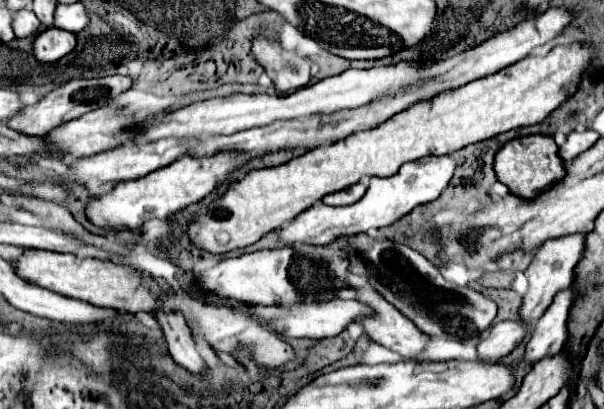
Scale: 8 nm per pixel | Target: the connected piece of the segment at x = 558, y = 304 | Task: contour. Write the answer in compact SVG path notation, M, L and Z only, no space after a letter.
M573 286L555 296L553 304L535 324L531 340L525 346L525 356L523 356L525 364L533 364L545 356L555 356L563 350L567 342L567 318L575 296L577 294Z

